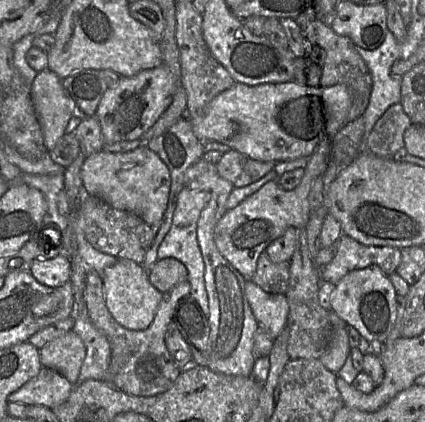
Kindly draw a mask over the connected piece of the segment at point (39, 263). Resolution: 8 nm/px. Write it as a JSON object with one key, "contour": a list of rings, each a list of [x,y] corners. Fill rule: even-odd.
{"contour":[[[65,254],[54,258],[37,258],[32,261],[29,272],[41,284],[59,287],[70,281],[71,262]]]}

